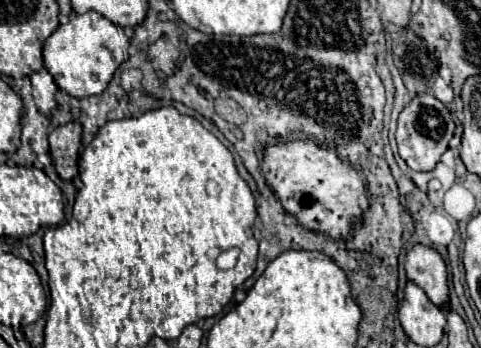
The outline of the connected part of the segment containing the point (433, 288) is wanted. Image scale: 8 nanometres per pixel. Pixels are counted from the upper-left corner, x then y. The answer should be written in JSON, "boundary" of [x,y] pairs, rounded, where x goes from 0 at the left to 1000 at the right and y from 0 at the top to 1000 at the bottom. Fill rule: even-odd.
{"boundary":[[[863,704],[842,739],[846,802],[867,813],[900,876],[929,882],[933,830],[929,830],[929,773],[921,739],[884,704]]]}

